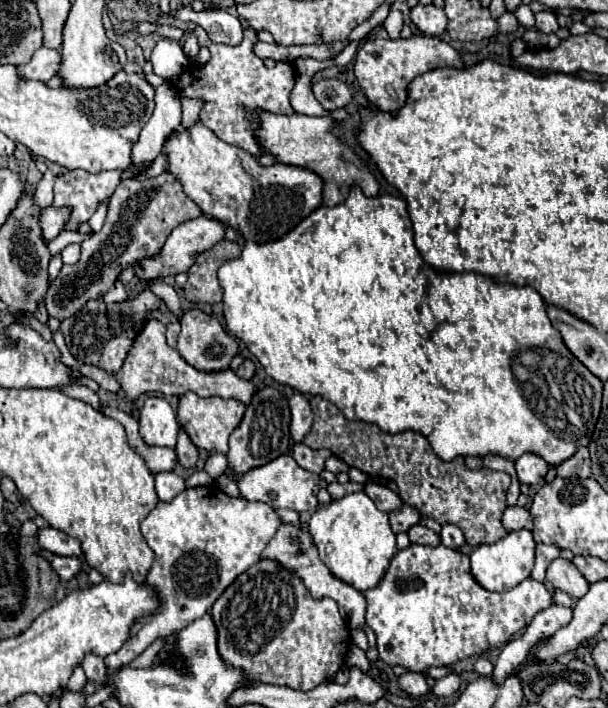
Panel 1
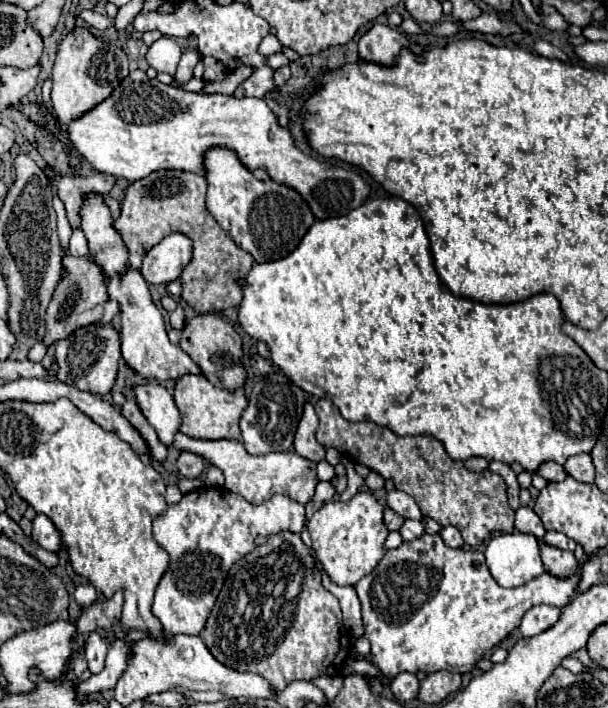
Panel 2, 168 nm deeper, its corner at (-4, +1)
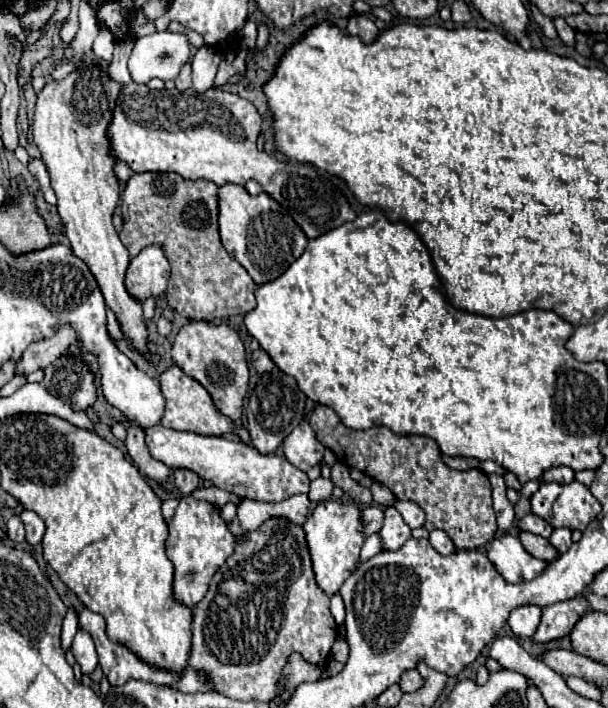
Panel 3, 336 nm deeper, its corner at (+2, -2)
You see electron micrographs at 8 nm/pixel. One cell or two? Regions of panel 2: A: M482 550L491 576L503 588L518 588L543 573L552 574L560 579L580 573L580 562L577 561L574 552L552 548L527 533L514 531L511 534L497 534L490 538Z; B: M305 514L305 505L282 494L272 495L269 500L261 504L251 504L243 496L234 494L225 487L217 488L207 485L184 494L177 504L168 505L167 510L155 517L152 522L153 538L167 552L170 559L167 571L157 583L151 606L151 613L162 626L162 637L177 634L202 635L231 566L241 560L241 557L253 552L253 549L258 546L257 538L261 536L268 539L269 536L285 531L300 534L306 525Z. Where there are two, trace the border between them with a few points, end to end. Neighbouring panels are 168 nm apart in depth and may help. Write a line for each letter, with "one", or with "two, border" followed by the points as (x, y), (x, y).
A: two, border (540, 541), (540, 558), (543, 569), (546, 572)
B: one

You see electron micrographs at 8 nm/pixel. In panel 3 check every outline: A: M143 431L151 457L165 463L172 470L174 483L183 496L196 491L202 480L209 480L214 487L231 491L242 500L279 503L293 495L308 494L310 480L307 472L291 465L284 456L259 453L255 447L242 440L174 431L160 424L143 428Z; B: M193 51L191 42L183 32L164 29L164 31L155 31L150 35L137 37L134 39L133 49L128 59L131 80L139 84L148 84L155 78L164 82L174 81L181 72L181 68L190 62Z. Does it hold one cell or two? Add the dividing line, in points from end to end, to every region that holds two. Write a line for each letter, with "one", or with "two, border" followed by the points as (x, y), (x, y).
A: two, border (172, 470), (174, 468), (186, 468), (191, 470), (201, 480)
B: one

